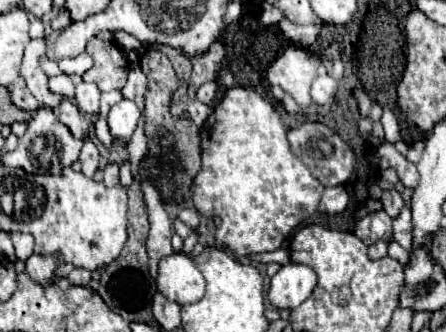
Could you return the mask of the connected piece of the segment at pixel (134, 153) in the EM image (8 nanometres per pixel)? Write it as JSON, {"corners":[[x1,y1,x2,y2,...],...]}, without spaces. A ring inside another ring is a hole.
{"corners":[[143,120,139,122,135,134,131,136,127,150,129,150,129,160,131,160,131,166,133,166,133,176,139,176,139,162,147,152,147,138,143,134]]}

